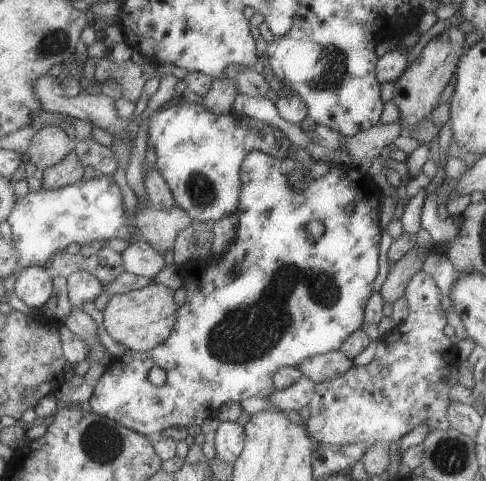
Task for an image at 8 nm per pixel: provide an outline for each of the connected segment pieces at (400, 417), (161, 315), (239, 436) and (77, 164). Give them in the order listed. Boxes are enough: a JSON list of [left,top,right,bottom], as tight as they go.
[[304,270,460,446],[104,283,177,353],[214,422,245,464],[41,150,84,191]]

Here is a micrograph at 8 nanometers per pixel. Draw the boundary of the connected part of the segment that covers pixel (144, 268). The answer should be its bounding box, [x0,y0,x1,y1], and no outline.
[121,239,166,277]

